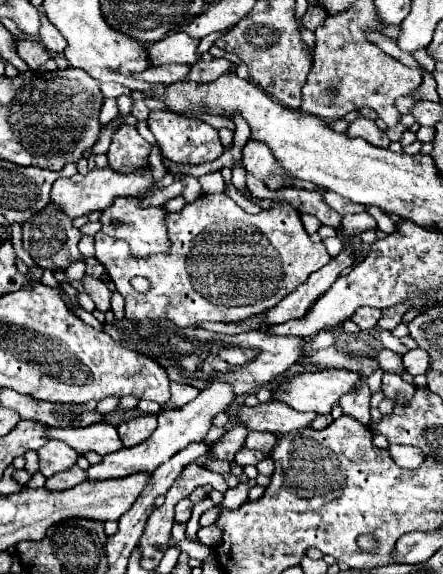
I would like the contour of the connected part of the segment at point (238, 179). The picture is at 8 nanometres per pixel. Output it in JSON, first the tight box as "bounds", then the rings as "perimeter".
{"bounds":[231,162,252,200],"perimeter":[[[238,162],[238,166],[232,170],[231,182],[245,198],[252,200],[250,193],[244,191],[245,180],[244,164],[242,164],[242,162]]]}

